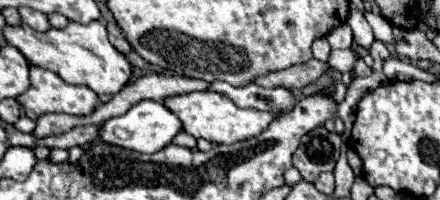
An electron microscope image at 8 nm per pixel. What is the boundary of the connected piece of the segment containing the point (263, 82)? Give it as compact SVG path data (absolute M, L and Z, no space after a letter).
M310 58L304 64L290 66L286 70L274 70L274 72L268 72L264 76L258 76L258 78L254 78L254 84L264 86L264 88L274 88L274 86L302 88L302 86L308 86L314 80L318 80L326 70L328 68L326 68L324 62L320 62L316 58Z

